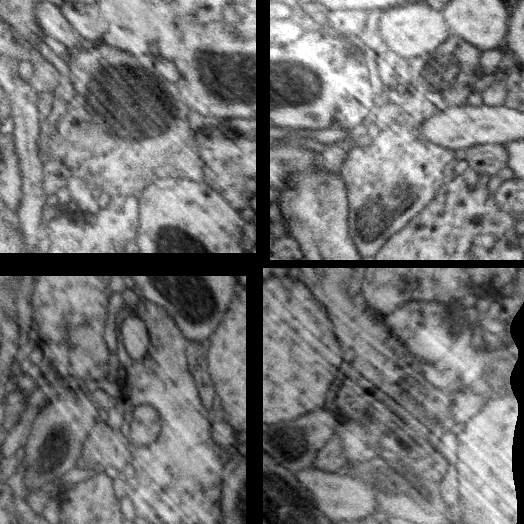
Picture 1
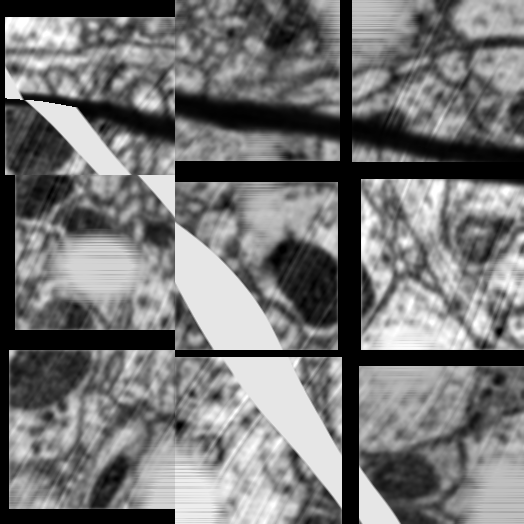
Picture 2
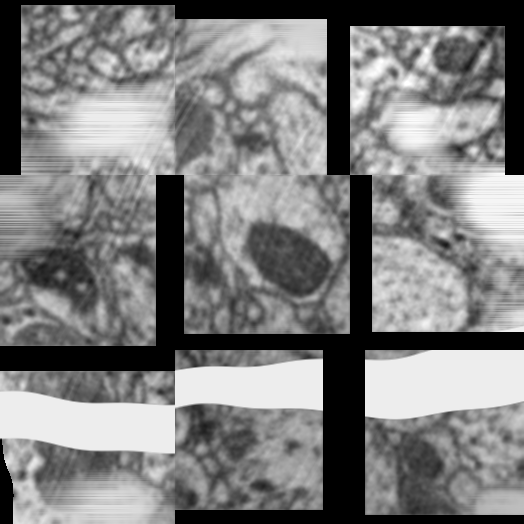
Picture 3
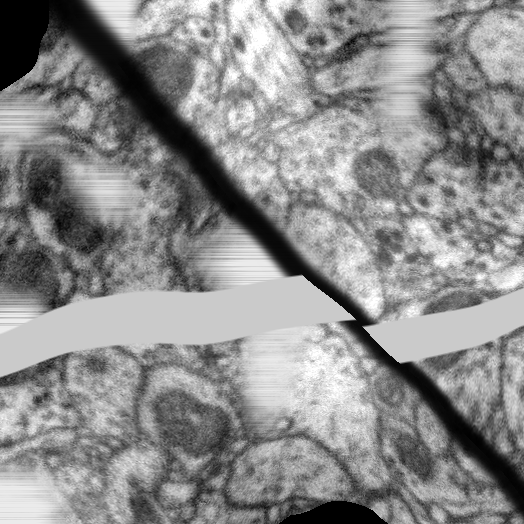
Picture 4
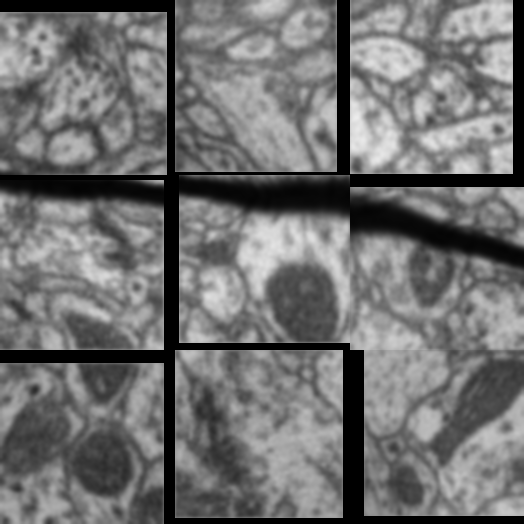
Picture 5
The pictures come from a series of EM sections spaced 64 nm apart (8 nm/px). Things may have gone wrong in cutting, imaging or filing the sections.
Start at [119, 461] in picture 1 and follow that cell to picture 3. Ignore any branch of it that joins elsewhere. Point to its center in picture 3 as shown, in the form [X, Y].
[182, 490]

